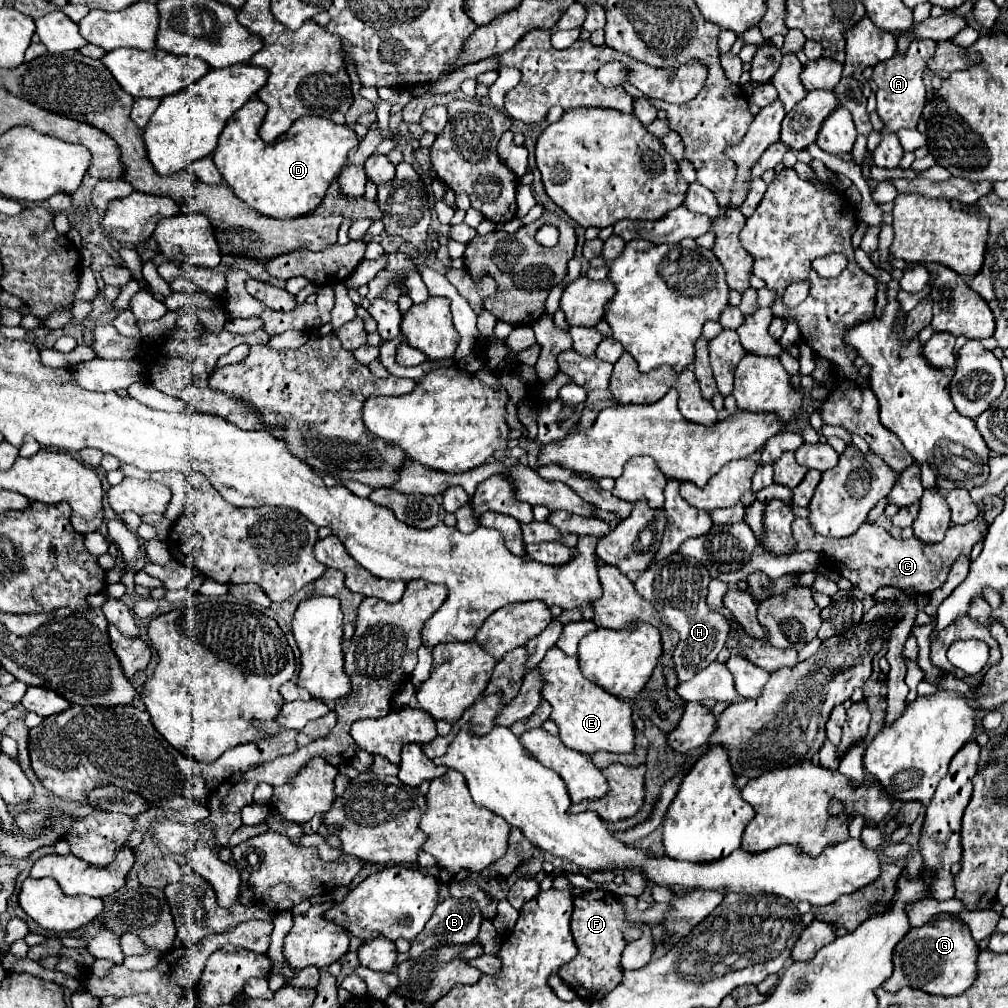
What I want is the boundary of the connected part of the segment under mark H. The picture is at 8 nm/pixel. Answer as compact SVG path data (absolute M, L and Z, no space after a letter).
M673 553L657 563L653 563L643 575L635 581L635 591L653 603L663 623L667 621L671 629L679 633L679 645L675 645L671 657L673 657L673 669L679 683L691 681L697 671L705 669L711 661L717 659L717 653L723 649L729 623L721 613L715 613L707 607L707 585L709 585L709 573L707 569L695 561L695 559L683 559L683 555Z

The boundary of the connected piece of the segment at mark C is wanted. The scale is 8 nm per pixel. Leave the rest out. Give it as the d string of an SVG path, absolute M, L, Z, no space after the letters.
M795 519L793 535L799 545L797 551L813 551L823 561L837 563L837 569L841 571L841 575L867 595L875 593L883 585L893 585L893 587L899 587L903 591L913 591L913 593L921 593L921 591L931 593L933 589L937 589L945 583L953 561L957 561L961 555L969 555L973 545L985 539L987 527L989 525L983 519L971 521L963 527L951 525L947 529L945 539L931 547L927 547L925 543L919 543L915 537L907 539L907 541L903 541L903 539L897 541L883 527L879 527L875 523L865 523L851 537L833 539L833 537L823 537L819 533L811 531L811 525L807 523L807 519Z

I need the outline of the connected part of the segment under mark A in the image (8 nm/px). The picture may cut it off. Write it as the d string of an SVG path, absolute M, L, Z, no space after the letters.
M915 39L909 45L907 55L895 55L895 59L889 59L887 63L877 63L873 67L873 81L877 85L877 113L885 123L883 141L881 145L873 151L875 165L885 167L885 169L895 169L899 167L899 161L903 157L903 147L899 143L897 131L903 127L915 127L923 105L925 105L925 83L923 83L923 63L931 57L931 51L935 51L935 41L931 39Z

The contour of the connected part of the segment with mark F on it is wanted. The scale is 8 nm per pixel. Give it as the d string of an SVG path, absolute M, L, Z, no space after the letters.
M603 889L595 891L583 891L575 897L575 909L571 917L571 933L575 939L575 945L579 949L577 957L569 963L559 967L559 977L577 993L577 997L585 997L589 1001L603 999L621 979L621 953L625 949L623 931L627 927L643 927L643 923L627 923L623 919L623 909L619 901Z

